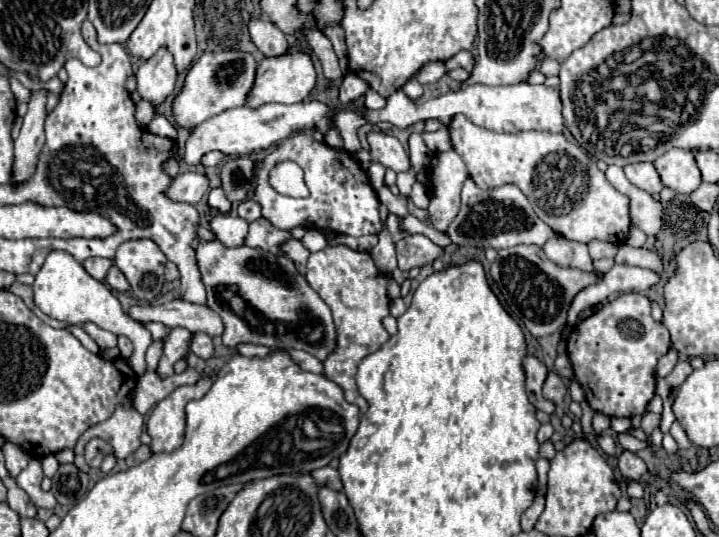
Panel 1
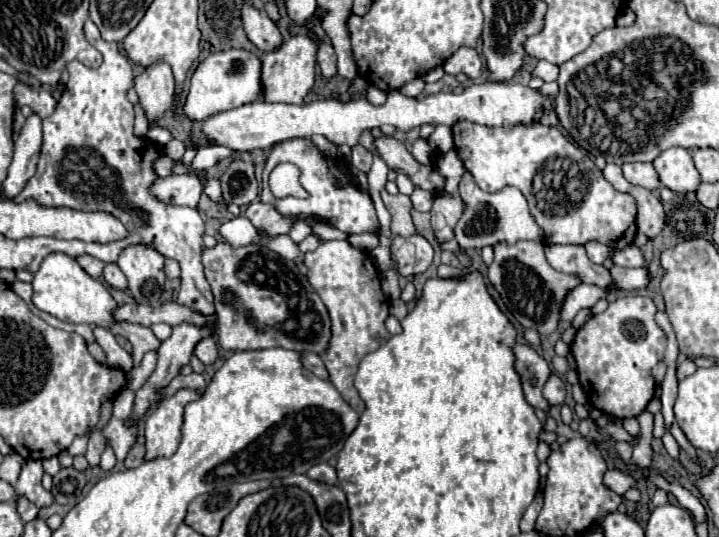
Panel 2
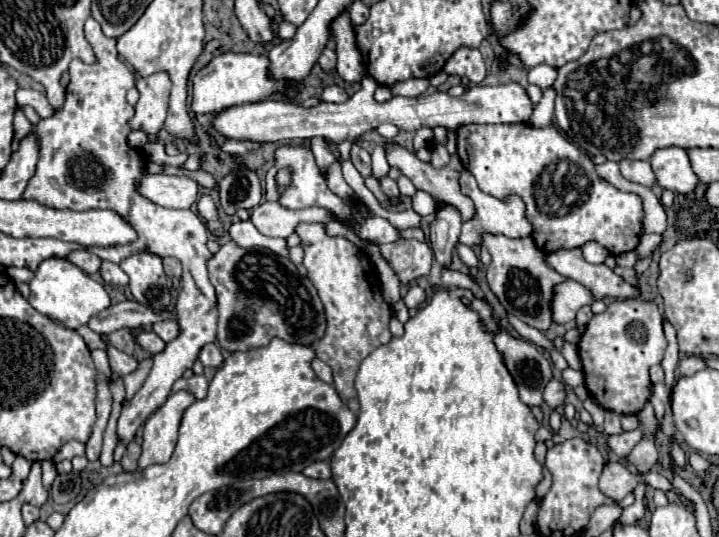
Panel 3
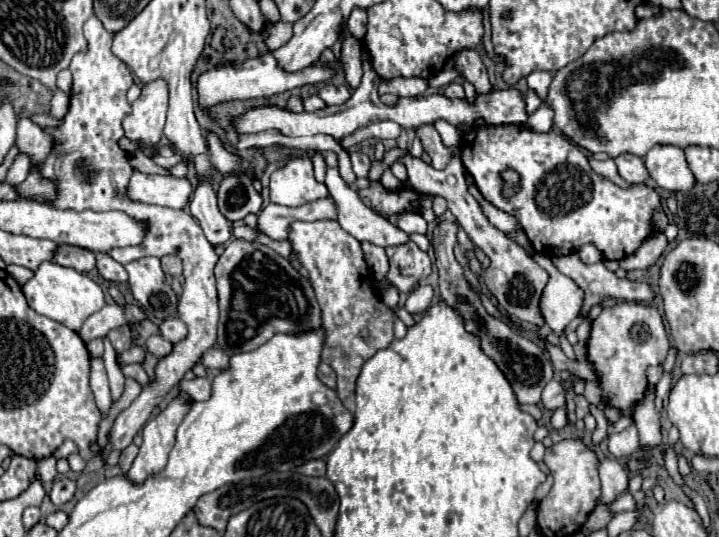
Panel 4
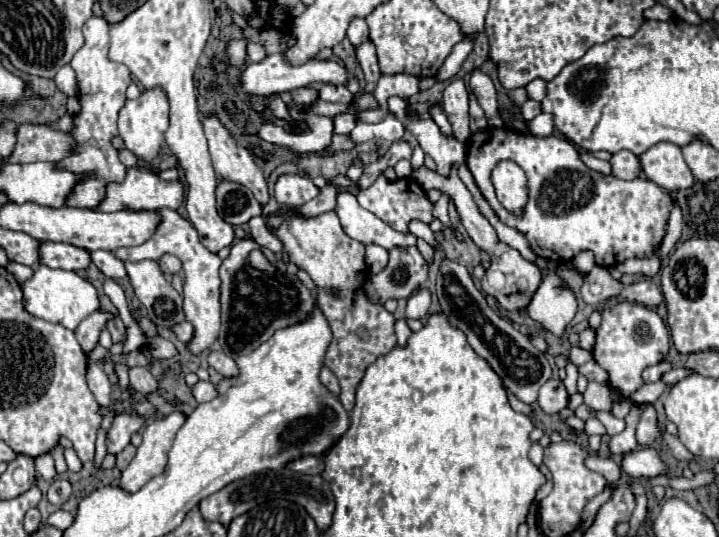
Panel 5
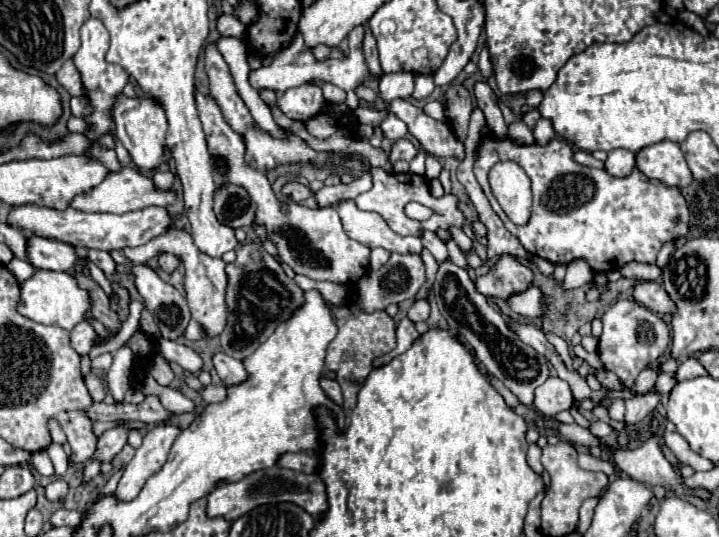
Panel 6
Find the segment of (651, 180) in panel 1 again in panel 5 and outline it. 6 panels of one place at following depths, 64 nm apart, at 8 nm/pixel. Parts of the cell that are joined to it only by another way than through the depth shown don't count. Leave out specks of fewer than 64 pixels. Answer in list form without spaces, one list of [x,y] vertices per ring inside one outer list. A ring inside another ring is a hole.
[[[620,150],[620,152],[612,154],[610,166],[612,166],[612,174],[622,180],[632,180],[632,178],[640,176],[640,172],[642,172],[638,156],[628,150]]]

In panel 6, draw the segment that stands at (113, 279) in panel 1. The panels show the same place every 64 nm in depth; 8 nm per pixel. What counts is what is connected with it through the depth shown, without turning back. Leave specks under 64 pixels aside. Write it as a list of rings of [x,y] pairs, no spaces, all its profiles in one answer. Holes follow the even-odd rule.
[[[88,250],[88,260],[92,260],[98,268],[102,268],[104,274],[106,274],[106,278],[112,278],[116,274],[116,262],[112,260],[112,256],[108,252]]]

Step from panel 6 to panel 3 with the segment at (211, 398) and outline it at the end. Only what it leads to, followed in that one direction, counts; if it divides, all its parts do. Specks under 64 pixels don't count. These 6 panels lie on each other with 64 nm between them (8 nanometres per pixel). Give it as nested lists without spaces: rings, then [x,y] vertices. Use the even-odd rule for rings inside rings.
[[[192,376],[192,378],[180,378],[176,380],[172,392],[178,390],[188,390],[194,394],[196,400],[204,400],[204,396],[208,394],[208,380],[204,376]]]

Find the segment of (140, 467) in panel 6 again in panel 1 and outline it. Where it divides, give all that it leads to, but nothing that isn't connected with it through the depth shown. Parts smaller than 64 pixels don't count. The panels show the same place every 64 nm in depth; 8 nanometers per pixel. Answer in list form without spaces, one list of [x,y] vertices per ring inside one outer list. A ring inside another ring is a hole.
[[[202,378],[194,386],[180,386],[168,398],[156,404],[146,424],[146,432],[152,438],[150,442],[152,454],[174,452],[184,442],[184,428],[186,428],[184,406],[190,400],[200,400],[210,390],[212,380],[214,378]]]

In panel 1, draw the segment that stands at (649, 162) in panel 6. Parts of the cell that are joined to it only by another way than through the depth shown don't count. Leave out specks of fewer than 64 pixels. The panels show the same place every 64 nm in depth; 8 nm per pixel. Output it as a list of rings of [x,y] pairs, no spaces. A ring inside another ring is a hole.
[[[670,148],[654,162],[654,166],[662,178],[662,184],[680,194],[692,194],[702,182],[694,154],[690,150]]]

